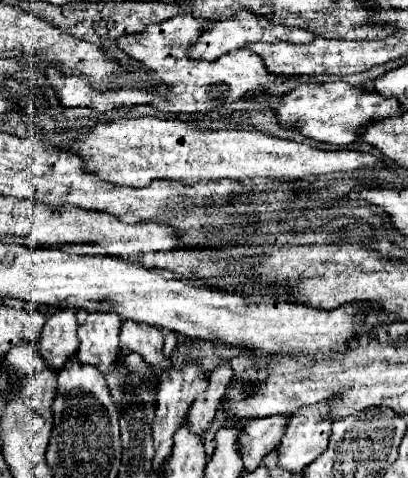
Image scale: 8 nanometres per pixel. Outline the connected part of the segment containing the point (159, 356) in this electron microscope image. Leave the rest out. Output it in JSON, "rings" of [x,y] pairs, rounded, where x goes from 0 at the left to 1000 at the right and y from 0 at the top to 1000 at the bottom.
{"rings":[[[306,672],[297,684],[297,743],[341,738],[365,768],[404,776],[404,768],[419,768],[419,751],[400,743],[400,701],[385,684]]]}

